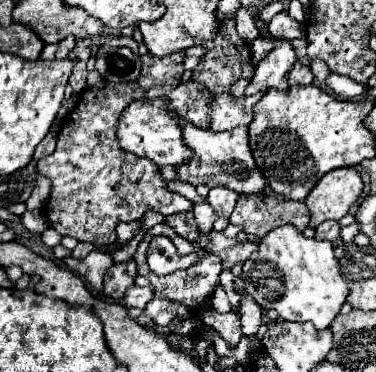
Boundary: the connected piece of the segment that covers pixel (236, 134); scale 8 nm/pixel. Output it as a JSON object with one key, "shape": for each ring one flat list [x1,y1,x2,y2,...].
{"shape":[[181,121,183,125,183,139,185,143,193,149,195,157,193,161,177,167,177,179,187,181,191,185,207,185,207,187,227,187,239,195,253,195,253,193,263,193,267,187,265,177,255,165,255,159,251,155,249,147,249,133,247,127,237,127,233,131,223,131,215,133,211,129,199,129,187,121]]}

